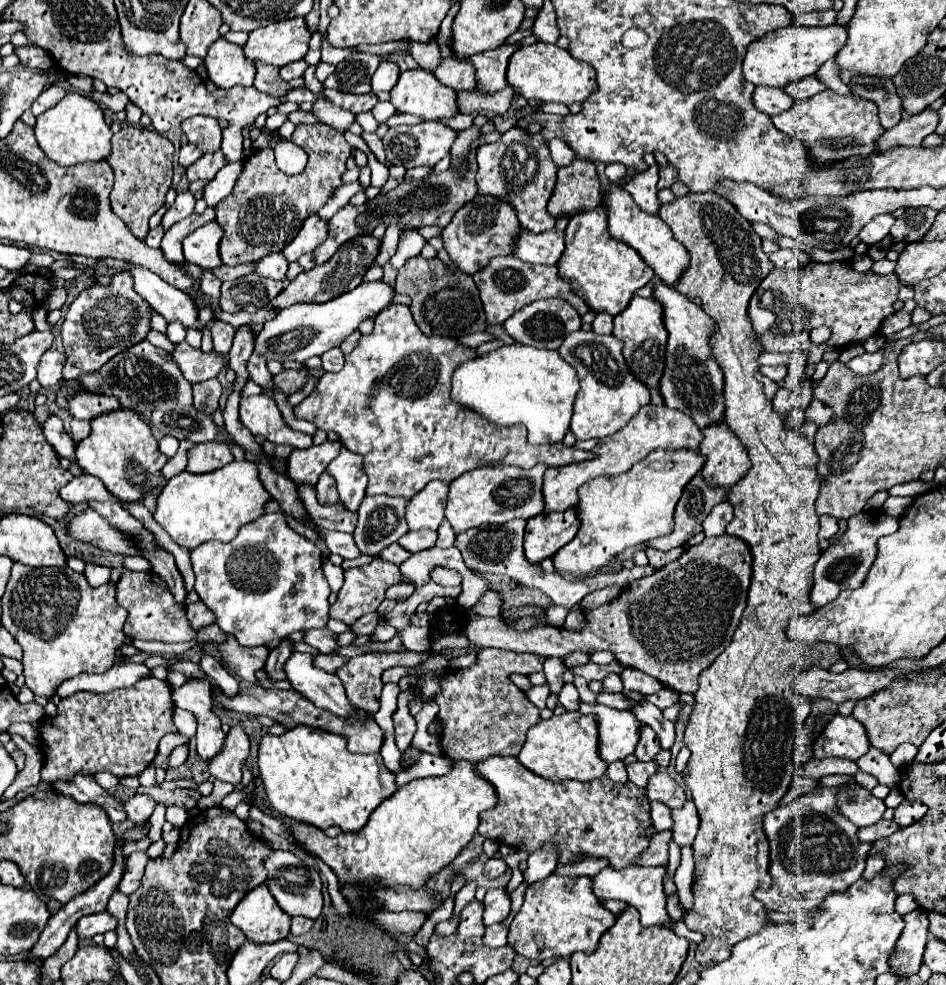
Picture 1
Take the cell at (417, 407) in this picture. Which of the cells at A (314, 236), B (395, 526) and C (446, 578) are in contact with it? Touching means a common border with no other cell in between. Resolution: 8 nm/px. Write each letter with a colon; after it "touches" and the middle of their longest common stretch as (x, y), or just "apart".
A: apart
B: touches (388, 495)
C: apart

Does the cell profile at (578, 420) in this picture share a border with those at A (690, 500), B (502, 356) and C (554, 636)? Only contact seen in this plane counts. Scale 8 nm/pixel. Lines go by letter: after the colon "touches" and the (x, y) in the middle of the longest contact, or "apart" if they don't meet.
A: apart
B: touches (578, 383)
C: apart

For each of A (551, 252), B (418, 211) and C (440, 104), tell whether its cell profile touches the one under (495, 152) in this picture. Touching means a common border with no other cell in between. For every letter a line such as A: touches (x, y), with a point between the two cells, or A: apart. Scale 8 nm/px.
A: touches (537, 232)
B: touches (477, 163)
C: apart

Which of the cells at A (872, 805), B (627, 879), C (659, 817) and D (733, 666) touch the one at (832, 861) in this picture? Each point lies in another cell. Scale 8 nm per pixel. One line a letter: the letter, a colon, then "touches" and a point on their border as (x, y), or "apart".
A: touches (842, 812)
B: apart
C: apart
D: touches (767, 841)

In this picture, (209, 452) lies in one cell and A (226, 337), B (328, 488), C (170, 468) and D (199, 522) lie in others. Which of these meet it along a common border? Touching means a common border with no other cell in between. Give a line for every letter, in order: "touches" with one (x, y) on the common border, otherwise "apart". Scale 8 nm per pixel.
A: apart
B: apart
C: touches (186, 454)
D: touches (208, 471)

